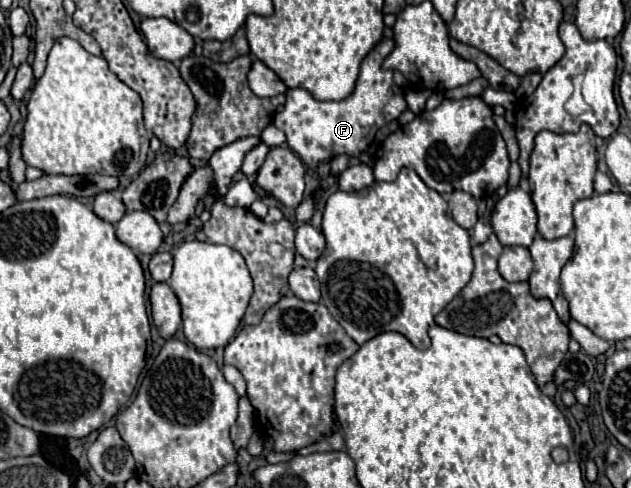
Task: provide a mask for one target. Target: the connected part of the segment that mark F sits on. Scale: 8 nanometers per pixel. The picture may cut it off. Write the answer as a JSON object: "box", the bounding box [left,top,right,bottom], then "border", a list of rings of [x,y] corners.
{"box":[275,39,407,169],"border":[[[383,39],[361,63],[361,73],[355,91],[343,101],[315,101],[305,89],[289,89],[283,111],[275,115],[275,127],[287,135],[287,145],[303,159],[309,169],[329,163],[337,155],[357,157],[369,147],[377,129],[399,119],[407,111],[403,91],[393,81],[393,71],[383,69],[383,59],[393,51],[395,41]]]}

